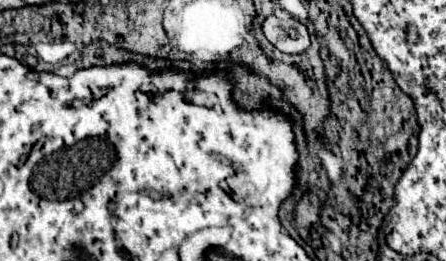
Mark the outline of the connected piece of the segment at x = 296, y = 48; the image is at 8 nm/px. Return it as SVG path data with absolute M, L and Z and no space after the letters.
M269 17L263 23L265 37L283 53L303 53L309 47L309 33L297 19L277 19Z

